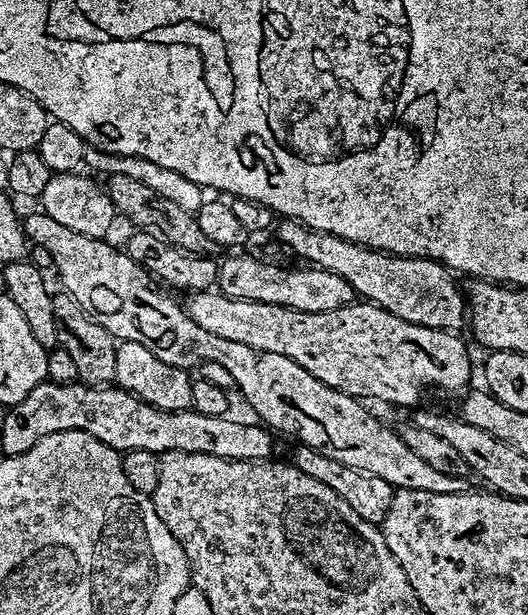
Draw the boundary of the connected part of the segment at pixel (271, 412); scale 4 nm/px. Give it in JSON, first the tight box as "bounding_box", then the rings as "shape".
{"bounding_box":[22,209,466,493],"shape":[[[36,209],[33,215],[24,215],[22,219],[22,226],[24,228],[24,238],[29,244],[42,245],[43,248],[50,253],[53,258],[53,268],[55,273],[60,274],[60,283],[66,290],[72,294],[72,299],[77,303],[81,312],[87,313],[94,317],[95,323],[102,325],[102,329],[106,329],[112,334],[113,339],[117,341],[134,341],[138,345],[146,345],[146,349],[150,349],[150,353],[154,353],[154,357],[158,357],[158,361],[166,361],[166,365],[174,365],[175,367],[182,367],[185,369],[192,369],[200,362],[217,362],[222,365],[233,377],[235,383],[235,390],[240,390],[244,394],[246,402],[252,406],[252,411],[257,420],[263,426],[271,429],[273,432],[279,433],[281,431],[284,435],[289,435],[290,438],[296,439],[297,444],[314,449],[318,453],[322,453],[326,457],[334,457],[334,461],[342,461],[342,465],[350,465],[354,469],[362,469],[366,473],[374,473],[377,477],[382,477],[382,481],[390,481],[393,489],[418,489],[426,493],[458,493],[465,490],[466,483],[459,475],[451,475],[450,473],[441,473],[439,469],[434,469],[427,461],[422,461],[422,457],[418,457],[418,453],[414,453],[414,449],[410,449],[410,445],[406,445],[406,441],[402,441],[399,430],[387,427],[384,423],[379,423],[370,412],[367,411],[365,404],[361,400],[356,399],[352,395],[342,393],[338,389],[334,389],[330,385],[326,385],[322,381],[318,381],[318,377],[314,377],[306,369],[302,369],[302,365],[298,365],[298,361],[290,361],[290,357],[282,357],[282,353],[266,353],[262,349],[250,349],[250,345],[241,345],[239,341],[226,341],[226,337],[218,337],[214,333],[210,333],[207,329],[202,329],[202,325],[198,325],[196,321],[190,318],[187,310],[183,306],[180,307],[165,293],[159,286],[154,285],[154,280],[143,267],[137,265],[132,258],[128,256],[127,250],[120,249],[115,251],[114,248],[108,244],[104,239],[95,239],[94,237],[86,237],[82,233],[74,233],[74,229],[66,229],[66,225],[58,225],[58,221],[54,221],[54,217],[44,214],[43,210]]]}

